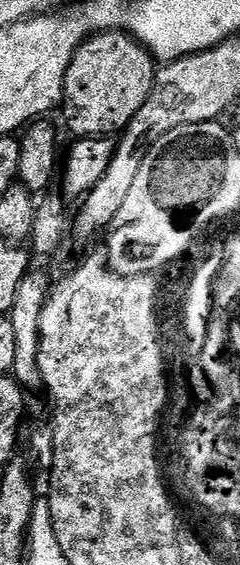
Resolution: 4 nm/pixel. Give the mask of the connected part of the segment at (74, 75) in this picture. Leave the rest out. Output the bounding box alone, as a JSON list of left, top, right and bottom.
[62,32,157,137]

